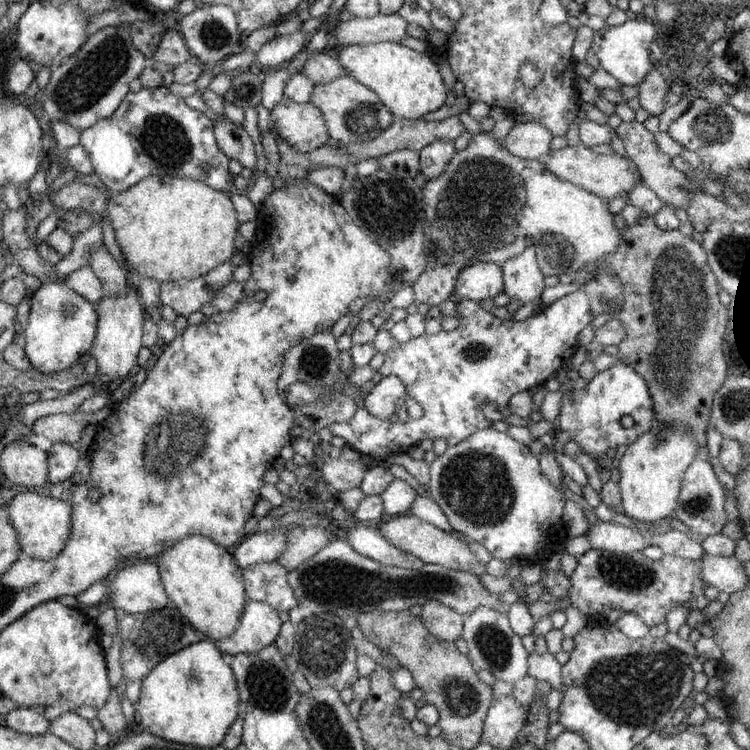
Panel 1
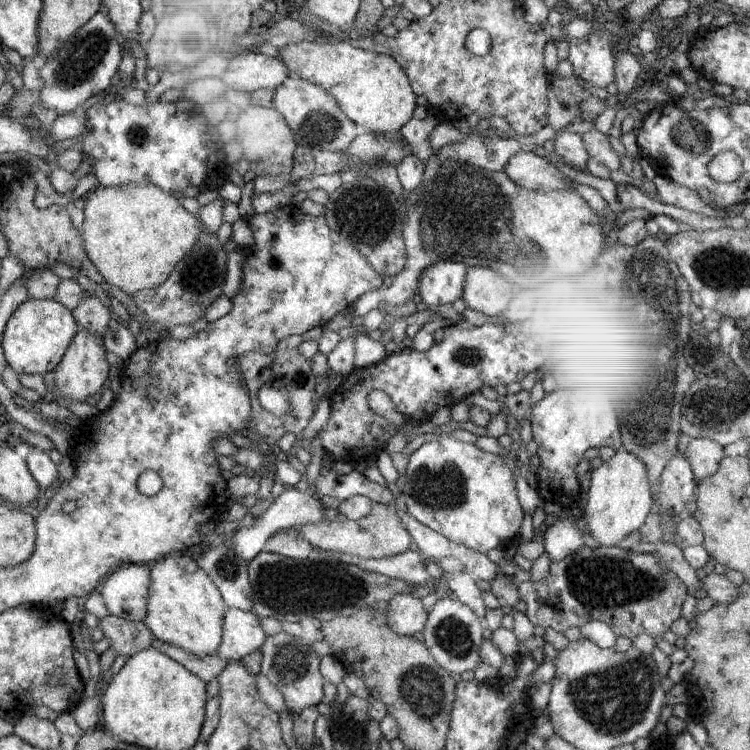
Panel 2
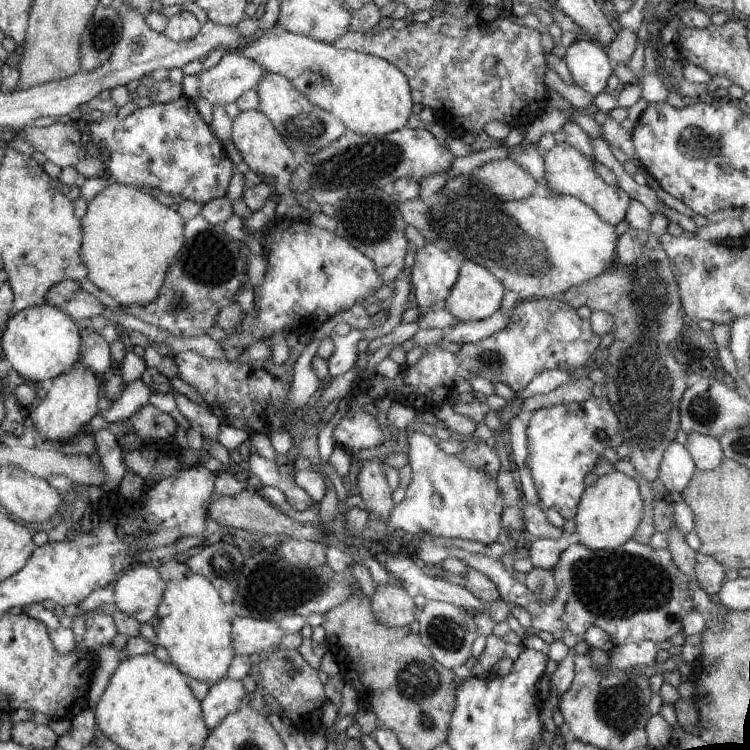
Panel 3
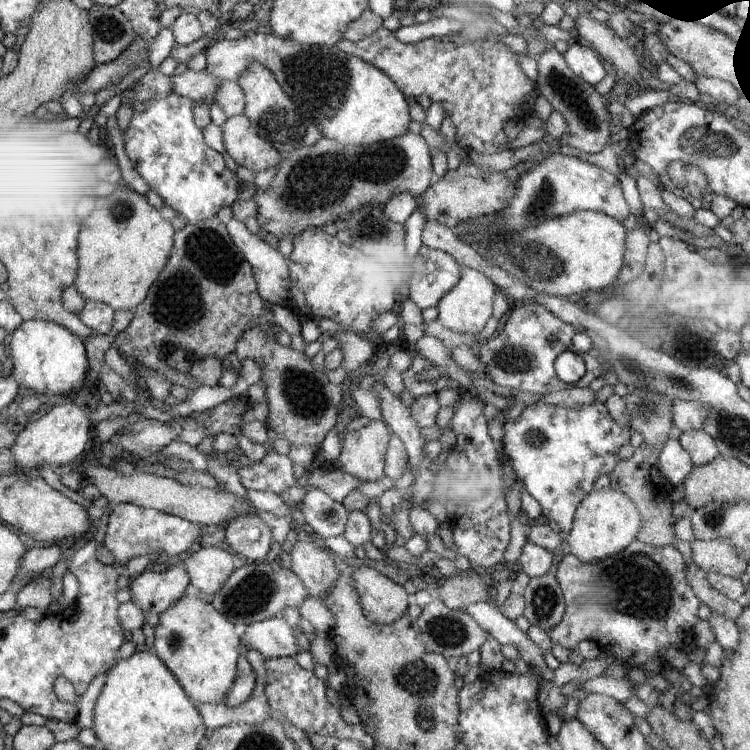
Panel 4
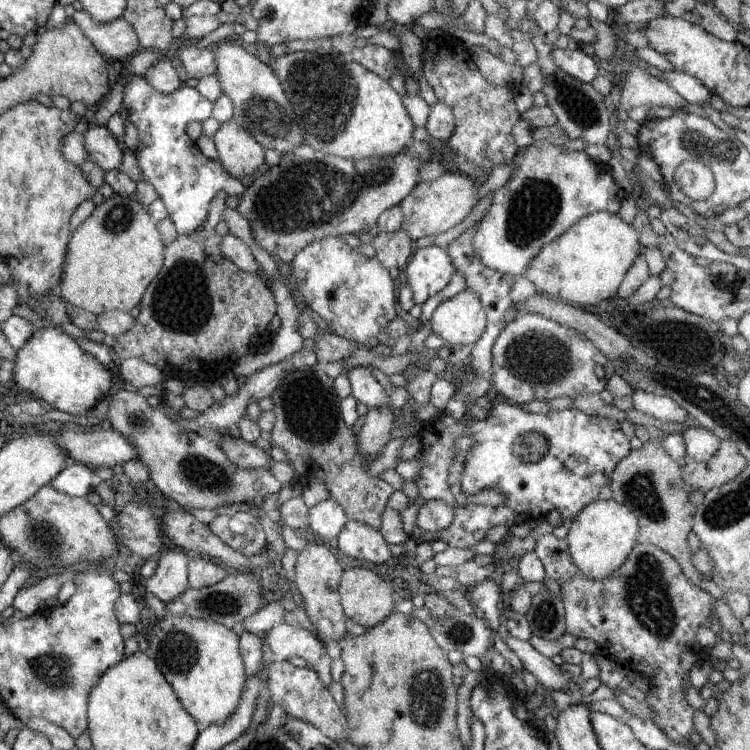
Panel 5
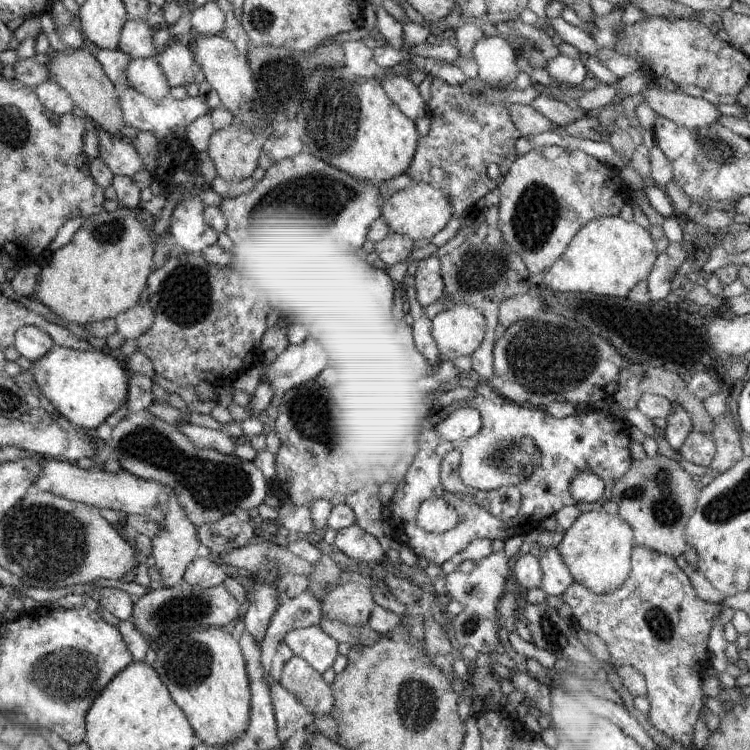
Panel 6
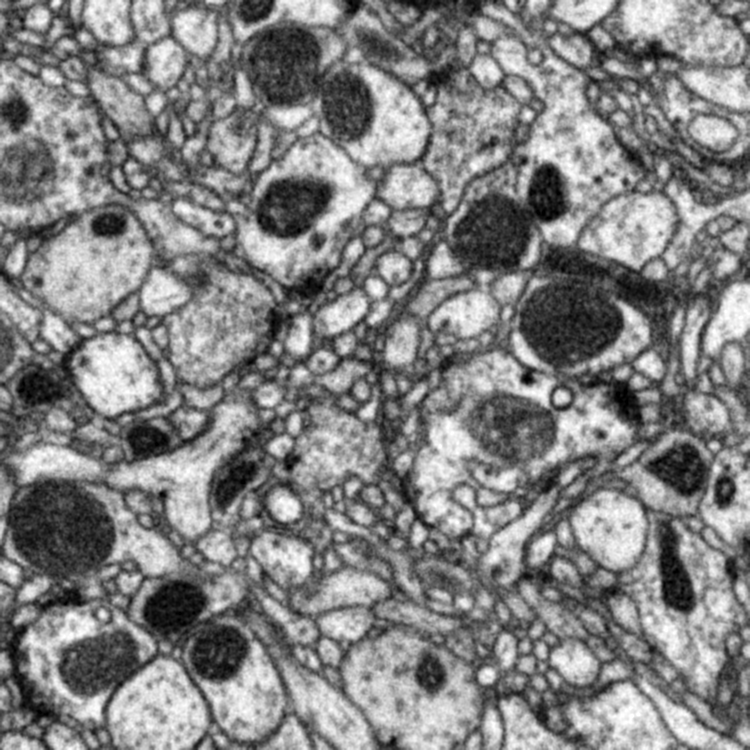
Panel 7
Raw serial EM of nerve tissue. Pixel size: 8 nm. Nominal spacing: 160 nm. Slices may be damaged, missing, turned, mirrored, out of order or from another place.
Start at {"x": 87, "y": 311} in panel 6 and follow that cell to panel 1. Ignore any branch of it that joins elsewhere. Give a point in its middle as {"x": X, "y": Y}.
{"x": 169, "y": 230}

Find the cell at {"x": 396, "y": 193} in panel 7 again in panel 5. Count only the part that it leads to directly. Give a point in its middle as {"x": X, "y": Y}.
{"x": 436, "y": 206}

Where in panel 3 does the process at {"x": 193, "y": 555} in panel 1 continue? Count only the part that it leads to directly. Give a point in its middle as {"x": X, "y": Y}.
{"x": 194, "y": 625}

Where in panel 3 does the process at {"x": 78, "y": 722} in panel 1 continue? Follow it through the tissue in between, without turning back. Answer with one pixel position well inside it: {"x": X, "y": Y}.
{"x": 40, "y": 737}

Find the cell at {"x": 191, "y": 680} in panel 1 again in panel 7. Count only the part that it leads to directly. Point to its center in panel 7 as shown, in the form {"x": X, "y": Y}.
{"x": 160, "y": 715}

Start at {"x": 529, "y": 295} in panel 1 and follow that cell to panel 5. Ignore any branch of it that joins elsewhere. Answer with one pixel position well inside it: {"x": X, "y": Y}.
{"x": 460, "y": 320}

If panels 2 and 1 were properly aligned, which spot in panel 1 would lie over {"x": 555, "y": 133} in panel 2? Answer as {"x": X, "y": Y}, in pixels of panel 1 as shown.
{"x": 581, "y": 130}

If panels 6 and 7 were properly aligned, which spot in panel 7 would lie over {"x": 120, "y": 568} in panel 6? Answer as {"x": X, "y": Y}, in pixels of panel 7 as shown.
{"x": 139, "y": 550}

